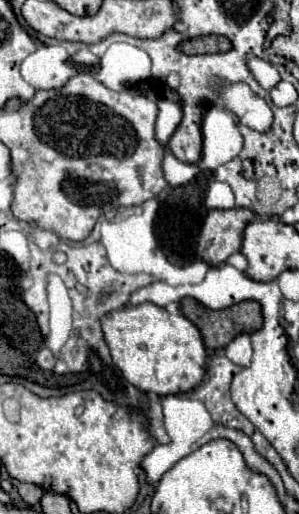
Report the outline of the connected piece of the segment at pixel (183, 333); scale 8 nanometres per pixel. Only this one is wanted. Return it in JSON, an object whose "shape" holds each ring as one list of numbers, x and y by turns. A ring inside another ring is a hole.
{"shape":[[150,302,124,306,102,318,102,334,114,364,142,392,154,392,158,396,184,394,204,378,206,348,200,330,182,314,168,314]]}

